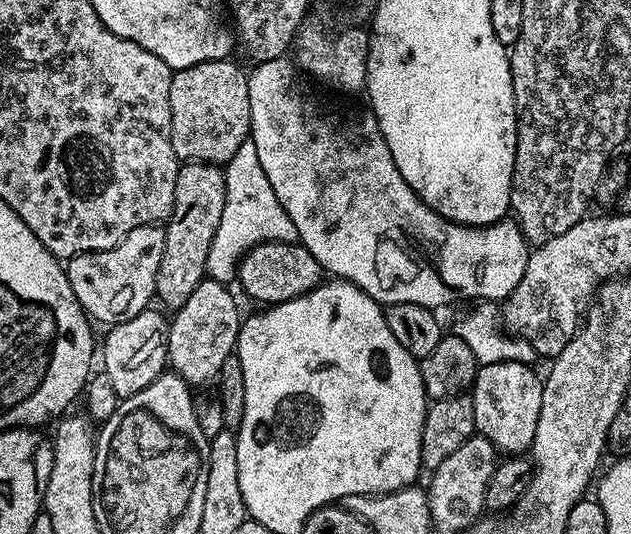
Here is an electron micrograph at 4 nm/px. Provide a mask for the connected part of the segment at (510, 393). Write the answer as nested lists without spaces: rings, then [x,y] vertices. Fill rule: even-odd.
[[[497,364],[482,365],[473,385],[475,427],[478,435],[495,445],[503,454],[523,454],[531,447],[541,414],[542,388],[539,380],[523,380],[519,372],[502,372]]]

